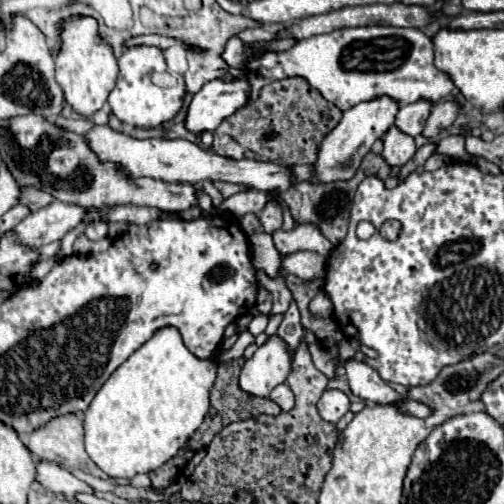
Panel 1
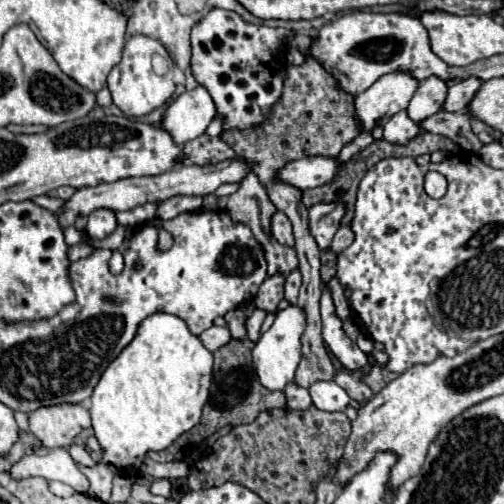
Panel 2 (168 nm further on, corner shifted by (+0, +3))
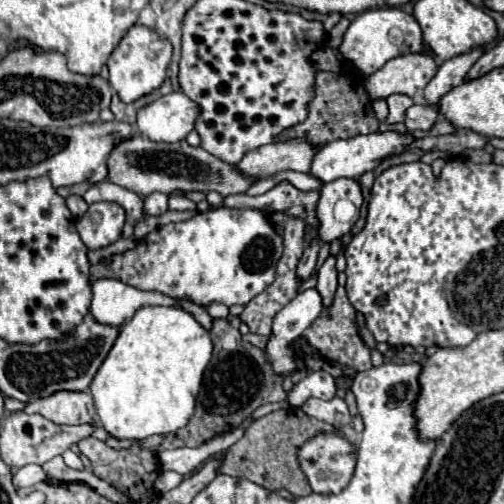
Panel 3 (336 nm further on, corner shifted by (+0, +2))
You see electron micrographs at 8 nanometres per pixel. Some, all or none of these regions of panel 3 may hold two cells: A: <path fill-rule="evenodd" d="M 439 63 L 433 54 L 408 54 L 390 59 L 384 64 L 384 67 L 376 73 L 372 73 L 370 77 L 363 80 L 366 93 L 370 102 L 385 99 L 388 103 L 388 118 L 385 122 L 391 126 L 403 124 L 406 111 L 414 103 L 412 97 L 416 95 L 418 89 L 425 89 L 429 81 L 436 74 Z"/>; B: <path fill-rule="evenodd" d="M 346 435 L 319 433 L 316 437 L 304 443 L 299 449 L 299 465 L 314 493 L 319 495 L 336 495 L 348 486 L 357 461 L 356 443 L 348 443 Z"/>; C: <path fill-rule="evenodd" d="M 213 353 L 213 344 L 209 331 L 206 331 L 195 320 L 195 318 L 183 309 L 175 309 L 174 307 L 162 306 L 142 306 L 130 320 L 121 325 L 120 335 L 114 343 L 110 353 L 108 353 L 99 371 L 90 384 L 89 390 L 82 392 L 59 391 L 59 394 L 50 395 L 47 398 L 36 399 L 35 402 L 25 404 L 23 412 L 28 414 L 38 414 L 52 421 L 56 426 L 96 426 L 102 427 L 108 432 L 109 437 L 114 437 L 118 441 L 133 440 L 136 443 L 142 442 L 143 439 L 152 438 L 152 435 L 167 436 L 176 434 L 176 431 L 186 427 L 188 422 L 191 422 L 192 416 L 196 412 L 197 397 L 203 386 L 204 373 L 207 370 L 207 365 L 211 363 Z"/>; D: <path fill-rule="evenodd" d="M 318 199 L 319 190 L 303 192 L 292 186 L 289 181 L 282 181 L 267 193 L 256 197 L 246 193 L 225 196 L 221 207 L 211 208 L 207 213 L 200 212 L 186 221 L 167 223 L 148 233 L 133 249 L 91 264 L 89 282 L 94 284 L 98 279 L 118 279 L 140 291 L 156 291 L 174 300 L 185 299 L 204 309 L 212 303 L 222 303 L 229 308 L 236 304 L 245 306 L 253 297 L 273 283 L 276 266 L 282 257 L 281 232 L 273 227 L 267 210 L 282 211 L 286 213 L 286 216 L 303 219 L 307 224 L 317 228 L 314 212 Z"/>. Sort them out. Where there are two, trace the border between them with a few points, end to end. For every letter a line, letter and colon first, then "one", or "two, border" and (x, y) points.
A: two, border (411, 98), (406, 94), (395, 93), (390, 94), (385, 99)
B: one
C: two, border (89, 389), (95, 407), (94, 414), (97, 424)
D: two, border (221, 206), (244, 208), (266, 210)

